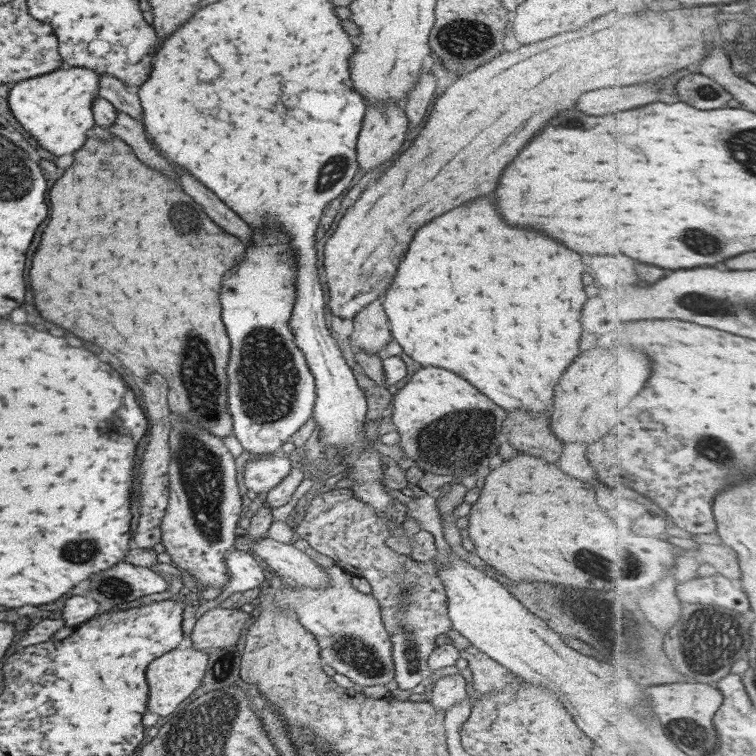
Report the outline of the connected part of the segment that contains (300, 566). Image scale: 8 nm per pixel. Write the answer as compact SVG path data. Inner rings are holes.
M268 537L251 541L250 549L282 579L305 588L327 588L329 579L317 560L311 560L307 553L295 549L292 544L281 543Z

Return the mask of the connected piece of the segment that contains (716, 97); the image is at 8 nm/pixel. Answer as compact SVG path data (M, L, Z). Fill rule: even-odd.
M701 72L683 77L677 82L676 88L683 102L701 110L727 107L727 102L734 98L718 81Z

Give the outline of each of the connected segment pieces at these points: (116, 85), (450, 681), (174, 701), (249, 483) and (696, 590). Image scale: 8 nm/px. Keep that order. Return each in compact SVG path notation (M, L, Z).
M101 74L99 76L98 96L107 100L119 113L125 113L133 120L142 123L141 108L137 96L119 81L115 76Z
M466 673L445 675L434 682L431 697L427 700L433 708L446 711L455 705L459 705L466 696Z
M173 648L164 655L152 660L145 669L145 680L149 694L147 694L146 710L158 716L171 714L175 707L185 700L201 684L207 664L204 650Z
M271 454L250 457L243 468L246 490L257 494L266 493L289 472L292 463L293 458L290 456L276 457Z
M718 573L707 577L701 574L697 579L678 584L675 595L683 600L682 604L717 605L742 613L751 610L749 598L737 582Z

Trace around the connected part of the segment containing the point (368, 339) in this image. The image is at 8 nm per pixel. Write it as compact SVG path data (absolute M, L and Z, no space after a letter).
M381 299L373 300L352 317L352 333L348 338L355 350L383 356L383 350L392 336Z

